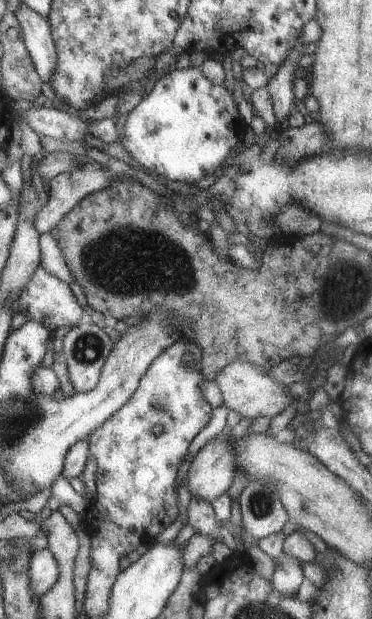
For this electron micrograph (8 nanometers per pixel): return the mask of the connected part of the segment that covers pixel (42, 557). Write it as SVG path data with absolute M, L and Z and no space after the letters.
M48 546L33 552L29 569L32 576L32 589L41 598L60 579L59 561Z

